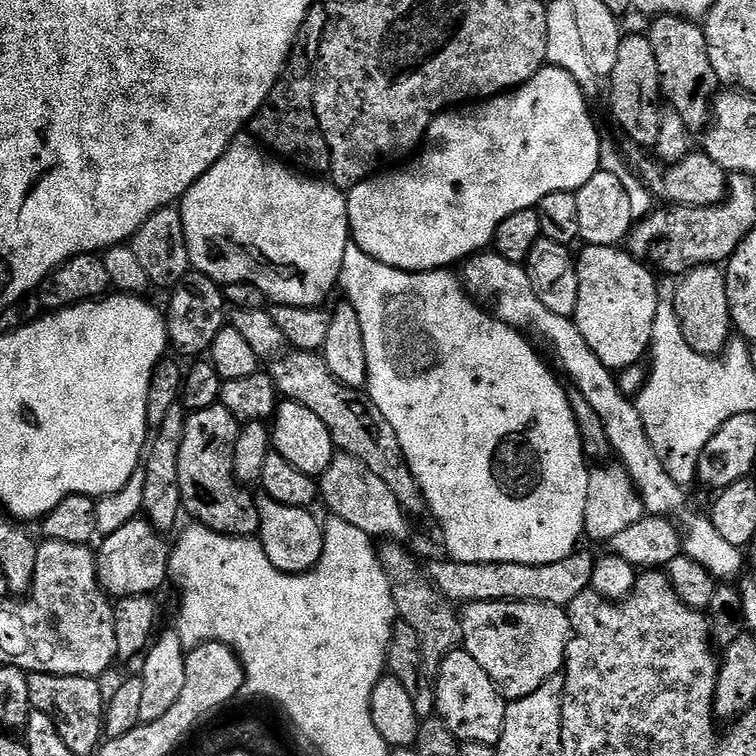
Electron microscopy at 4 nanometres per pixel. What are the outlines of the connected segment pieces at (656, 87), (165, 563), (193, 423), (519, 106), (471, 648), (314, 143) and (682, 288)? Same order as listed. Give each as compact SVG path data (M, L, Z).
M625 35L618 46L618 59L611 76L607 77L608 104L616 124L636 144L648 150L655 149L658 142L658 122L662 111L662 93L658 61L654 58L647 35Z
M143 518L126 522L122 530L103 537L95 549L100 587L109 597L121 600L127 596L152 596L170 580L170 544L153 524Z
M219 406L187 415L186 431L178 454L178 486L182 508L197 524L223 536L252 538L259 533L259 510L254 496L234 474L234 446L241 425L230 410Z
M545 66L538 74L534 74L534 78L527 80L521 88L513 88L511 92L493 96L490 100L469 102L463 107L457 106L449 111L441 112L428 128L428 135L422 145L422 151L411 163L404 166L409 166L409 168L404 168L401 172L392 172L396 170L381 171L379 174L363 180L362 183L354 185L347 193L348 230L351 239L361 250L370 254L378 262L382 262L386 266L401 268L403 272L444 270L449 266L456 266L452 264L458 263L459 260L461 262L467 261L481 250L487 249L495 241L498 226L502 222L506 222L506 218L510 214L518 214L518 210L535 208L542 202L542 198L546 198L546 194L577 193L582 186L586 186L586 182L590 182L590 178L594 178L596 172L601 171L600 145L602 137L596 133L596 124L592 121L592 112L588 109L588 100L584 96L587 96L585 89L581 88L580 83L574 77L566 74L566 70Z
M474 602L473 604L463 605L460 612L460 639L463 651L468 652L470 658L474 658L474 662L478 662L478 666L482 666L482 670L486 670L486 674L490 674L490 678L500 689L500 695L508 702L518 698L526 698L526 694L534 694L534 690L538 690L538 686L542 686L542 682L546 682L546 678L561 675L570 637L572 637L572 627L568 621L568 613L558 606L539 604L538 602Z
M318 2L308 8L302 26L298 26L298 34L292 43L292 52L283 72L276 79L268 97L264 99L264 105L250 121L251 135L255 136L269 153L275 154L281 161L295 166L304 174L328 174L332 171L330 146L326 146L326 138L320 129L312 97L314 65L316 57L320 55L327 21L328 15L323 3Z
M704 264L701 268L689 268L679 277L674 288L676 313L686 342L703 356L723 353L734 332L730 306L726 298L724 272L715 264Z

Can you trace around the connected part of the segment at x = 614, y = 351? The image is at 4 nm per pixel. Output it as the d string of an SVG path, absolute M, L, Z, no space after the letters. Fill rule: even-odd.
M593 244L581 247L576 256L578 270L578 306L575 321L582 338L586 338L590 350L598 354L599 360L613 370L635 368L640 359L649 355L652 347L652 327L658 314L658 283L653 269L647 264L635 260L627 250L620 246L607 248Z

